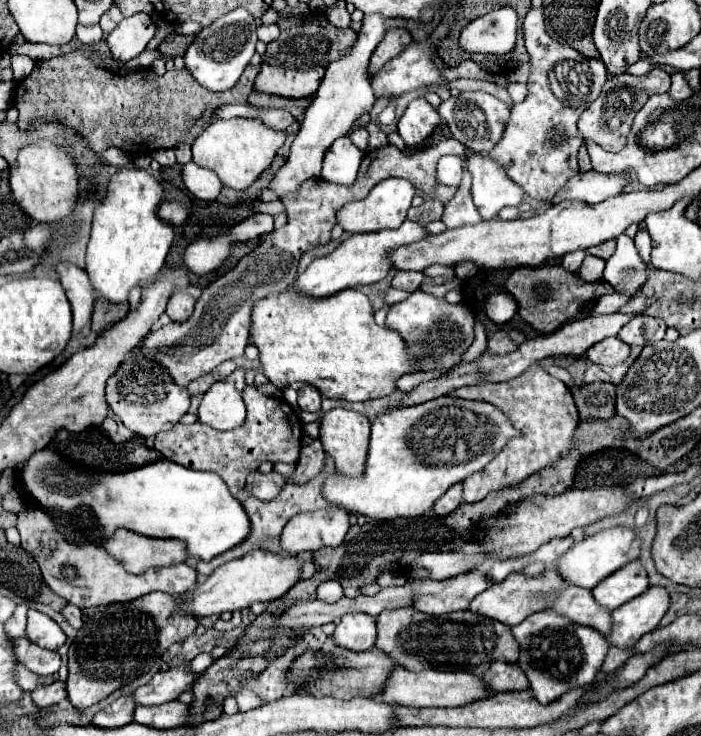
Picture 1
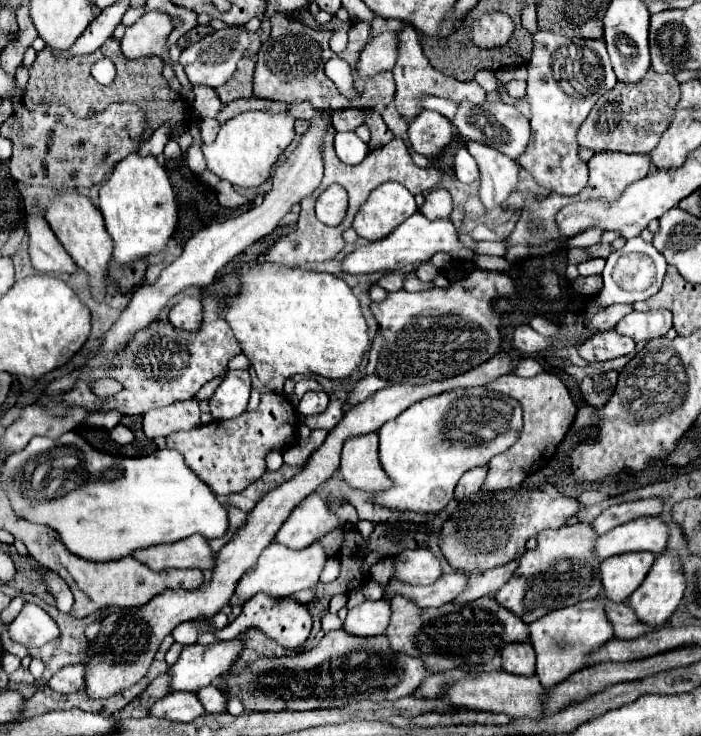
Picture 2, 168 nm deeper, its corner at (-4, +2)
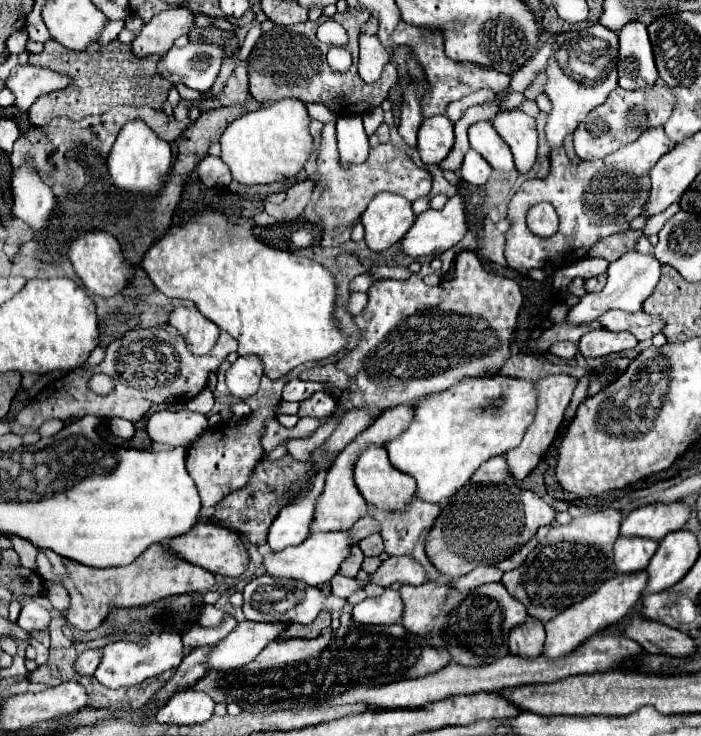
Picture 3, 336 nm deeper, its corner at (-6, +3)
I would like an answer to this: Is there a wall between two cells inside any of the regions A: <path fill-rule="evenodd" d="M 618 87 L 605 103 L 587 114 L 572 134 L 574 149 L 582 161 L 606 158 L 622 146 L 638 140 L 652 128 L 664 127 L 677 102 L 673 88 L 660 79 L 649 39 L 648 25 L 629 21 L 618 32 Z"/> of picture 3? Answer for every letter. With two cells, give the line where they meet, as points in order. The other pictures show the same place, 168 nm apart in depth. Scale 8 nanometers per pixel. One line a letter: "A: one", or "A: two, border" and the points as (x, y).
A: two, border (659, 79), (652, 84), (638, 89), (618, 87)

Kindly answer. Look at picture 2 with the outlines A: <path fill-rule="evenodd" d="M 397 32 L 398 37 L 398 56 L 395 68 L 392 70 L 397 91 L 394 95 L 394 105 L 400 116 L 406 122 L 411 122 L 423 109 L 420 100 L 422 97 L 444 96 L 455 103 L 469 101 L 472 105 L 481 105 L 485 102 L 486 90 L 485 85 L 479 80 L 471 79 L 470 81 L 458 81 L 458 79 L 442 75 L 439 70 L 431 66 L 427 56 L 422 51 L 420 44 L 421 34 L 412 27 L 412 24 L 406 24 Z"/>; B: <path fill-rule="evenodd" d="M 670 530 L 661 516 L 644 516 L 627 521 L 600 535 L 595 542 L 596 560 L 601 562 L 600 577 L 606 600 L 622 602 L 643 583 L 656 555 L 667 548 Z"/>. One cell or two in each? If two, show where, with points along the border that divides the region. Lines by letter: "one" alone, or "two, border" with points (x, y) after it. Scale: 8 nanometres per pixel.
A: one
B: two, border (655, 556), (650, 551), (628, 551), (609, 556), (601, 562)

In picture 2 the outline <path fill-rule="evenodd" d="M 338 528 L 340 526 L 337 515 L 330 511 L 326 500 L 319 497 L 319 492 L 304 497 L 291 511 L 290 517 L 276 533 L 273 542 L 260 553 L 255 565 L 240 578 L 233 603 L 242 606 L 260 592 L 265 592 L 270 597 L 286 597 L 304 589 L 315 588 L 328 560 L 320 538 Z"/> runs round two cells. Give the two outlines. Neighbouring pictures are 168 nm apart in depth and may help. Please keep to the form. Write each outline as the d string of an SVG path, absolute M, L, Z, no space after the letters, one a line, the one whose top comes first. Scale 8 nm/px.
M314 492L291 511L274 540L292 550L306 549L338 528L337 515L330 511L326 500L319 497L319 492Z
M273 540L260 553L255 565L240 578L239 584L235 588L233 603L242 606L260 592L265 592L270 597L286 597L304 589L315 588L320 581L320 575L327 560L328 556L322 547L321 540L307 546L306 549L299 550L292 550Z

